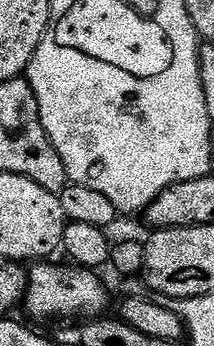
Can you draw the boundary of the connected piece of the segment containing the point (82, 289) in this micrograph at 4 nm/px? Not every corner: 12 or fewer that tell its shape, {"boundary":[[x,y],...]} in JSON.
{"boundary":[[40,260],[27,271],[32,318],[87,320],[108,306],[100,274]]}

